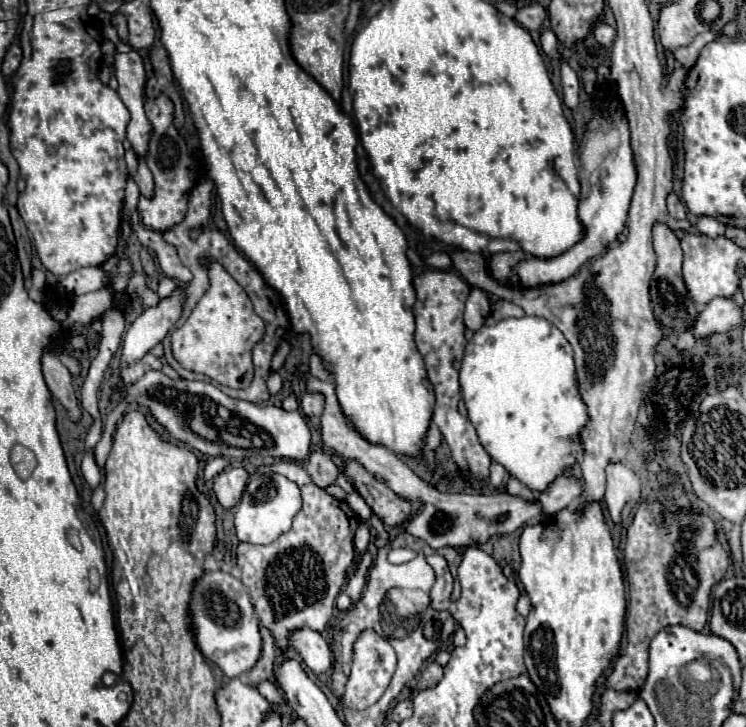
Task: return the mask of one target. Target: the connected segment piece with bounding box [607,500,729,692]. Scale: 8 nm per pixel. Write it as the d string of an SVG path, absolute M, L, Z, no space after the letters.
M659 500L641 502L627 528L625 572L629 586L625 632L627 644L617 656L607 686L639 692L647 678L647 650L653 636L673 624L703 630L711 588L723 578L729 554L717 540L717 526L709 514L693 510L665 510Z

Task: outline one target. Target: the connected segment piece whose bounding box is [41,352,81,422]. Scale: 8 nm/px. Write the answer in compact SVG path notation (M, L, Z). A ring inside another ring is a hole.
M45 352L41 360L43 360L43 376L45 376L49 392L69 410L71 420L77 422L81 418L81 410L77 406L71 372L67 370L67 366L63 366L63 362L57 356L53 356L49 352Z

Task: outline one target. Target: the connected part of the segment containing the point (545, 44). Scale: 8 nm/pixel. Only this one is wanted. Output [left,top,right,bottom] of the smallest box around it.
[539,28,559,58]

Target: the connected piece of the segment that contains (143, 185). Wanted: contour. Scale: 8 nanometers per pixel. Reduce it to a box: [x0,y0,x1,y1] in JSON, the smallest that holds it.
[135,158,153,196]

